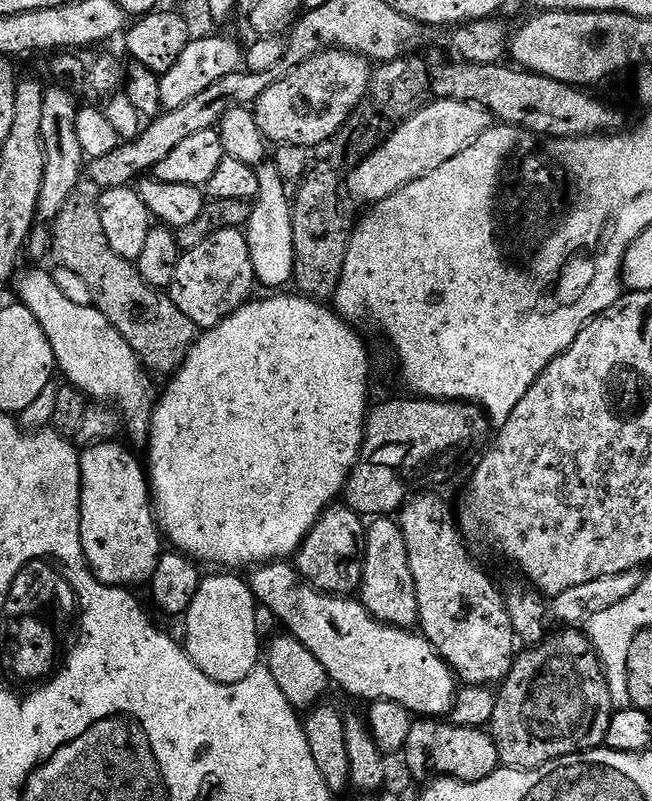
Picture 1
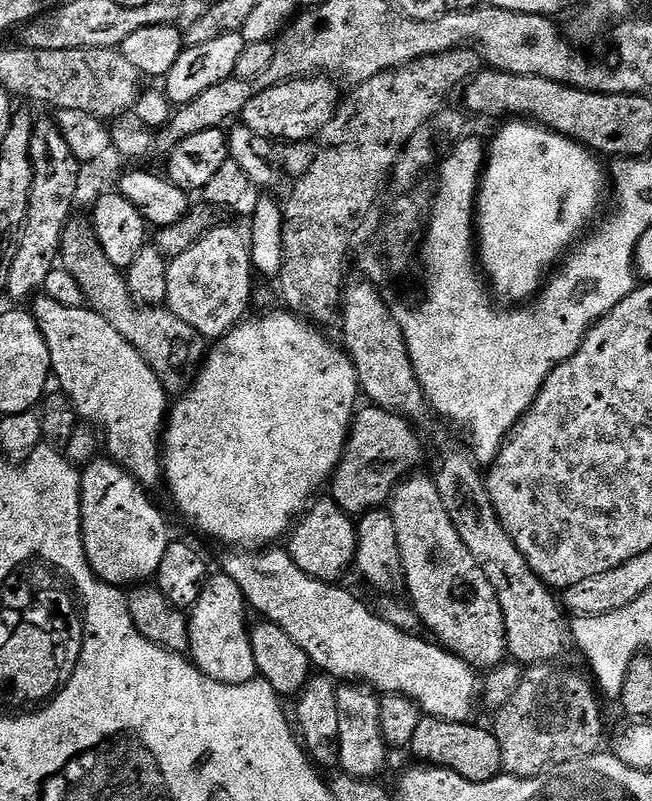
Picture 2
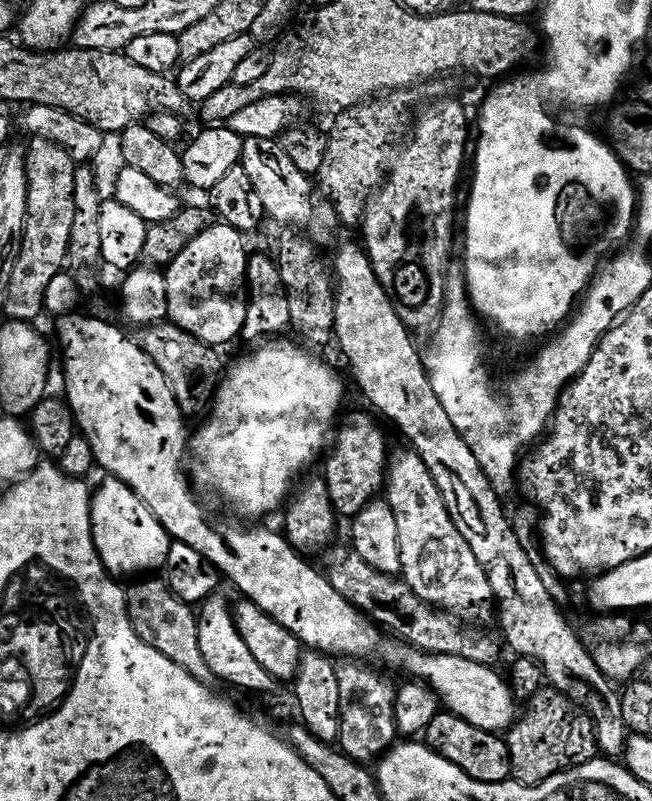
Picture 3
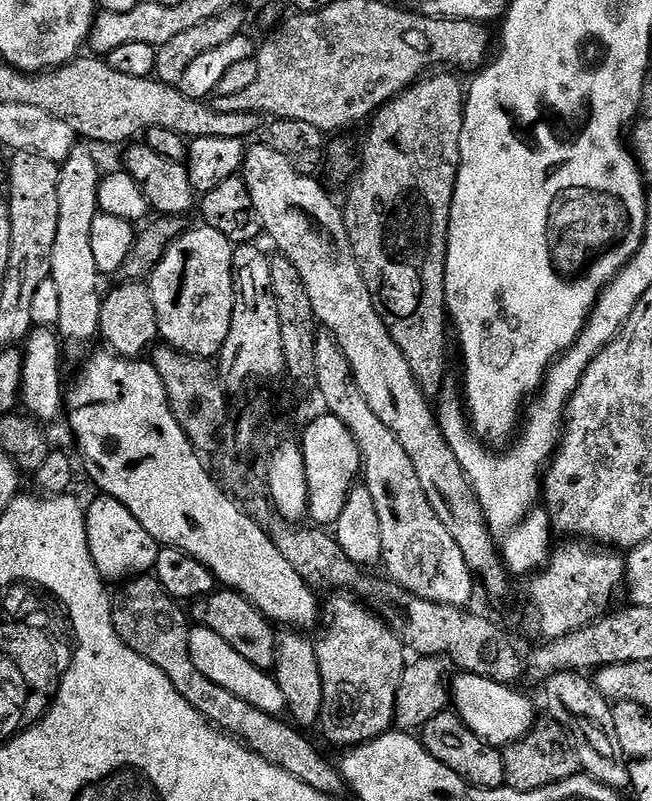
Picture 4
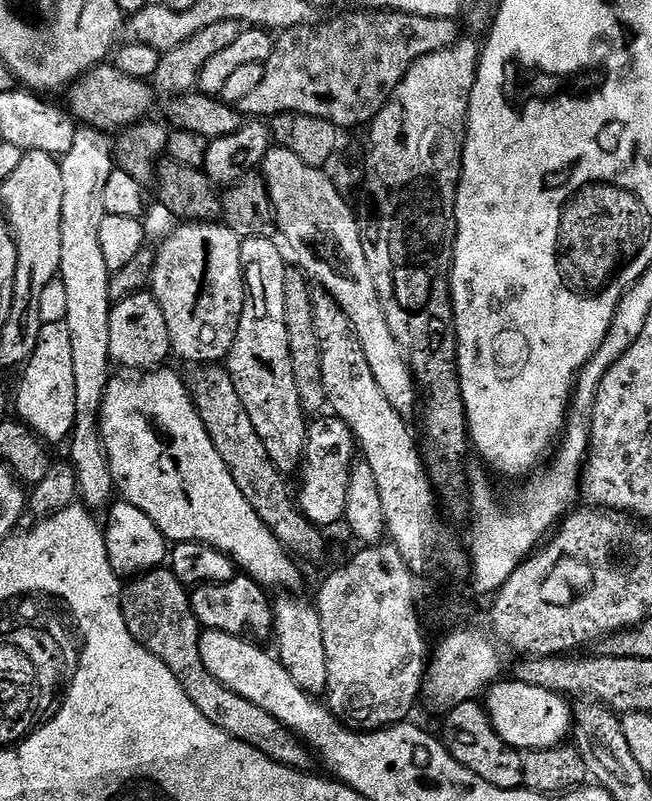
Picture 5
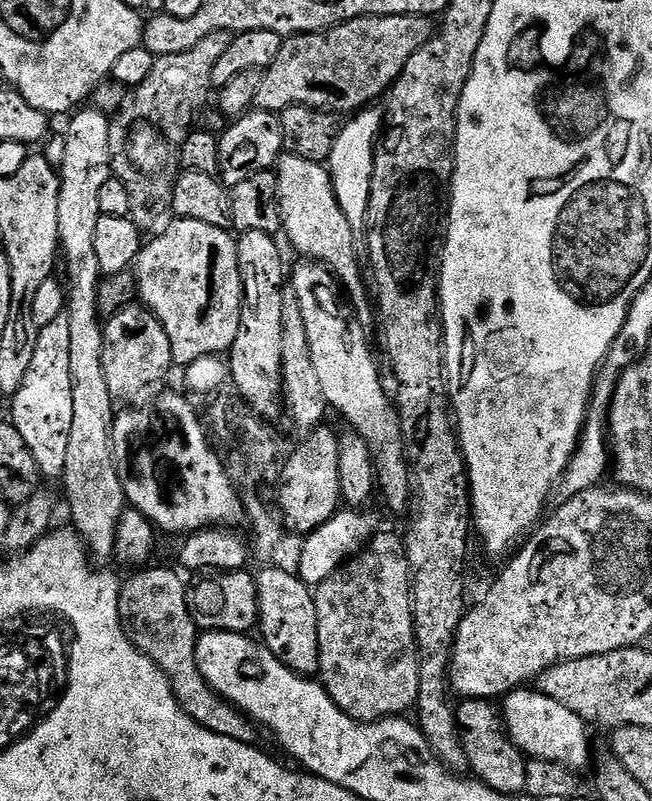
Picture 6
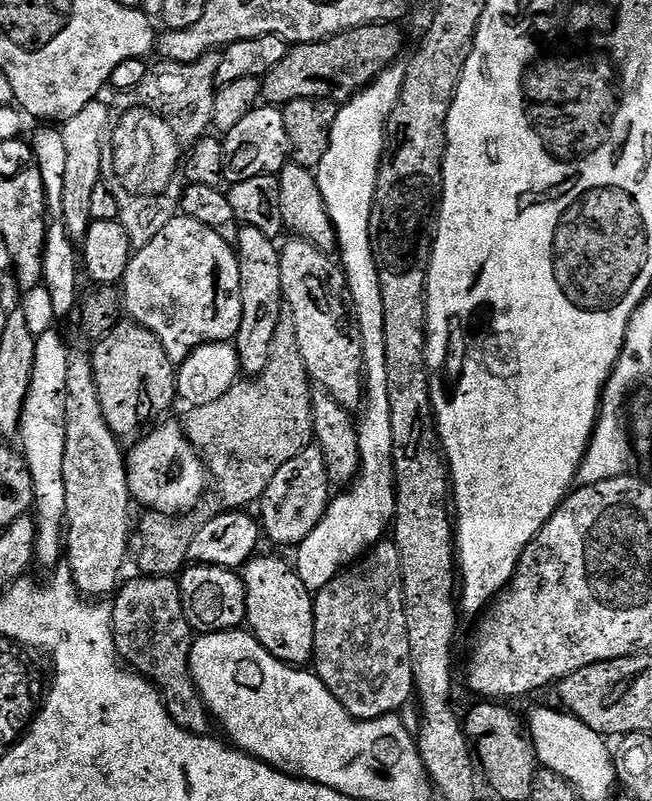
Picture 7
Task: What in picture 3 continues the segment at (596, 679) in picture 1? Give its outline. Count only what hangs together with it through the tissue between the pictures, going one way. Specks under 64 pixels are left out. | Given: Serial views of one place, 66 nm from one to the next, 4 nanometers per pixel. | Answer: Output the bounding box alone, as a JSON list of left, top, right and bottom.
[506,686,598,784]

